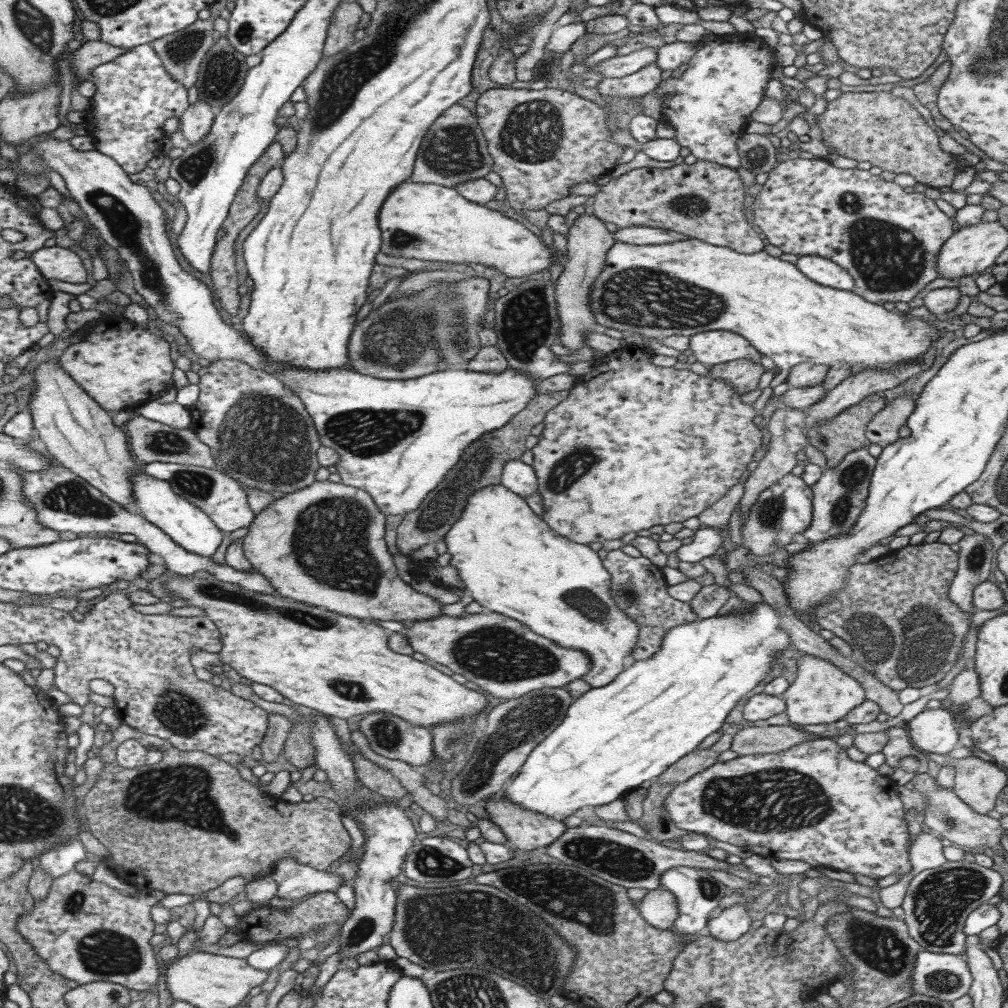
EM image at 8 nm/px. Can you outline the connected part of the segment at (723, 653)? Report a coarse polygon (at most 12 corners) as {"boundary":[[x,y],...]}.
{"boundary":[[767,602],[673,626],[504,797],[563,821],[720,729],[790,646]]}

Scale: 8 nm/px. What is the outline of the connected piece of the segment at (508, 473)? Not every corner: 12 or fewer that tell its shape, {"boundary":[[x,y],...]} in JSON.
{"boundary":[[504,464],[500,482],[523,499],[538,491],[534,467]]}

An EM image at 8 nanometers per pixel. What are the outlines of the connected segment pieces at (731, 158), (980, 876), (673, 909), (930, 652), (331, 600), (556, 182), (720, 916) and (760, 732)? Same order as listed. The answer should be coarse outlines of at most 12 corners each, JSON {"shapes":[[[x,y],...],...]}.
{"shapes":[[[753,32],[696,45],[663,119],[699,160],[737,169],[774,49]],[[946,861],[912,875],[901,907],[936,954],[966,952],[968,915],[1000,894],[1000,873]],[[663,886],[649,891],[638,908],[654,928],[671,930],[676,896]],[[940,541],[851,567],[817,608],[890,690],[939,683],[974,613]],[[364,489],[274,499],[242,539],[277,595],[369,621],[443,615],[397,574]],[[566,88],[492,89],[476,118],[507,204],[543,210],[625,152]],[[744,903],[716,911],[707,933],[736,941],[751,929]],[[790,725],[734,730],[739,757],[784,751],[820,734]]]}

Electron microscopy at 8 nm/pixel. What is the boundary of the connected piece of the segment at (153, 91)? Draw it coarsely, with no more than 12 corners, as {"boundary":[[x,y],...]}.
{"boundary":[[149,43],[91,71],[96,150],[131,177],[188,90]]}

